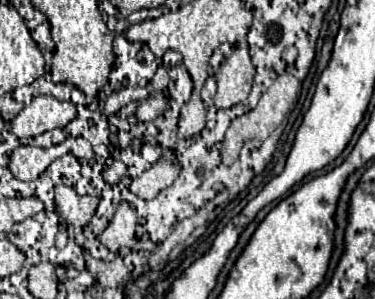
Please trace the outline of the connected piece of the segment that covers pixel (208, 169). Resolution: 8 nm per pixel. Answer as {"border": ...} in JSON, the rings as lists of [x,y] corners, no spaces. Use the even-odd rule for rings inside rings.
{"border":[[[167,52],[161,59],[172,80],[171,88],[168,90],[168,98],[172,99],[172,103],[168,103],[162,117],[153,121],[153,123],[146,123],[146,129],[149,135],[153,135],[157,139],[162,148],[167,148],[174,152],[181,171],[173,184],[161,191],[156,198],[145,201],[138,200],[136,197],[136,200],[134,198],[130,201],[130,204],[137,211],[137,240],[150,240],[155,244],[160,244],[173,232],[179,221],[195,214],[197,210],[214,199],[217,193],[223,188],[229,191],[231,197],[235,198],[236,195],[237,198],[240,192],[245,190],[245,187],[251,183],[251,179],[267,167],[267,163],[271,161],[273,151],[275,151],[277,141],[279,141],[282,133],[282,131],[277,129],[275,133],[271,133],[263,141],[257,141],[257,139],[245,141],[243,147],[241,147],[241,153],[239,153],[237,161],[233,165],[225,166],[222,163],[221,146],[224,134],[231,124],[231,114],[226,114],[226,111],[218,110],[215,107],[205,107],[207,110],[207,125],[201,131],[202,133],[187,140],[180,140],[176,134],[176,130],[178,129],[177,124],[179,122],[181,107],[190,99],[193,91],[193,83],[180,53]],[[221,112],[225,112],[225,126],[217,122],[218,117],[222,115]],[[208,143],[214,143],[214,145],[210,146]]]}

